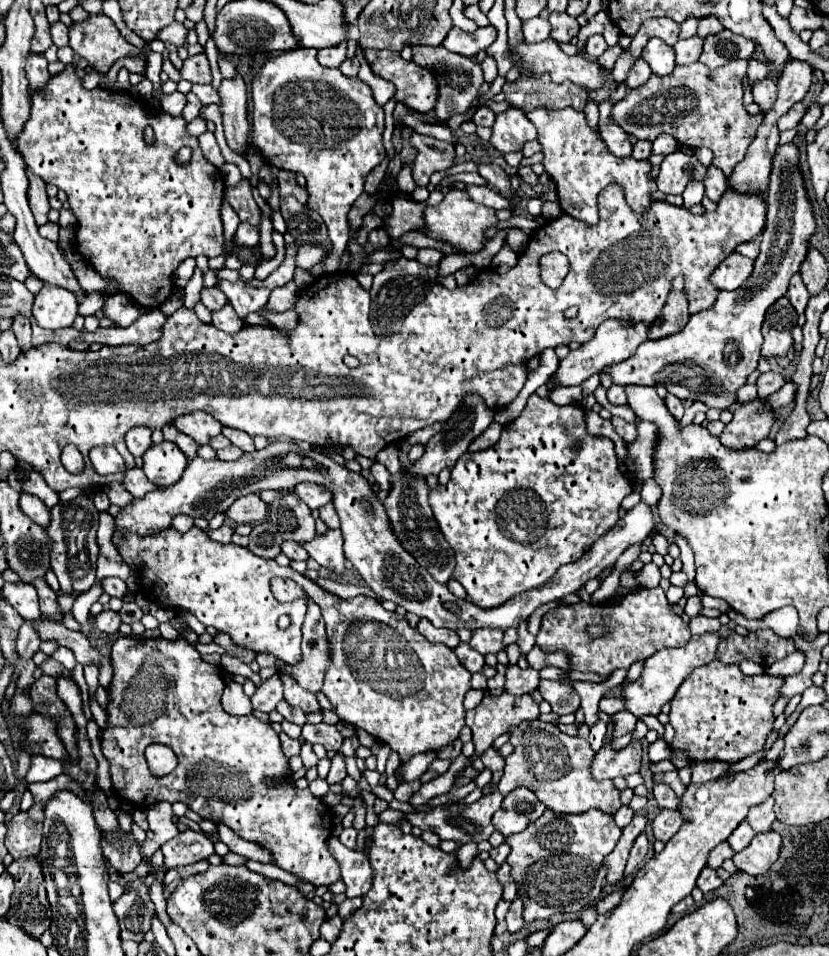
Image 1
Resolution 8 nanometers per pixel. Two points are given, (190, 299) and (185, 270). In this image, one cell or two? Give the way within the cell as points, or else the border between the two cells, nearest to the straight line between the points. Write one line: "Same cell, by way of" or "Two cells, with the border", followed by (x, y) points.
Two cells, with the border (184, 289), (188, 285), (190, 278), (192, 278), (195, 269), (197, 268)

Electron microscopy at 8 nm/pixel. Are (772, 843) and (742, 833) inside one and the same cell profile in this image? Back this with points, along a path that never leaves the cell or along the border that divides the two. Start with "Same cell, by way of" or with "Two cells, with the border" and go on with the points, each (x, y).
Two cells, with the border (735, 855), (738, 852), (745, 850), (746, 846), (750, 845), (750, 842), (752, 842), (752, 840), (754, 839), (755, 834)

